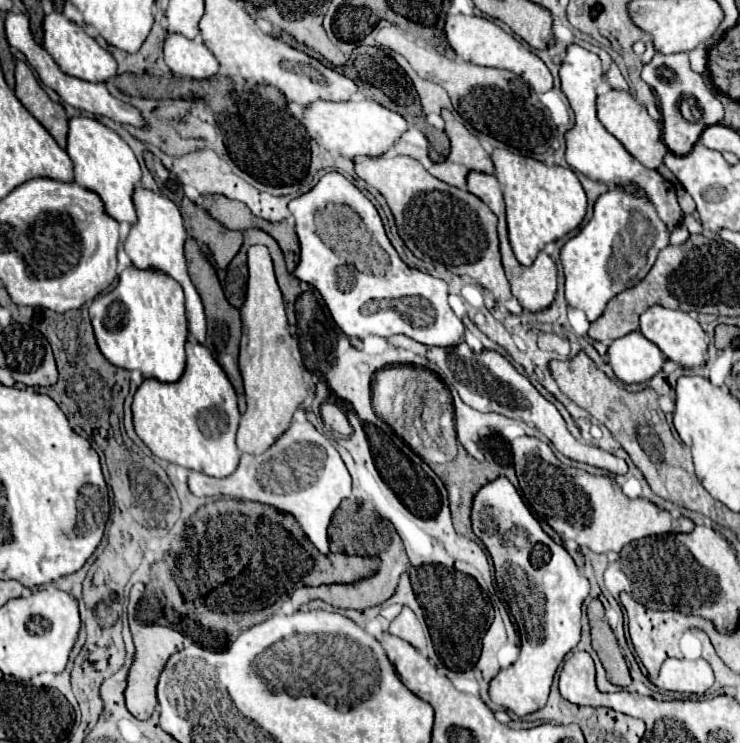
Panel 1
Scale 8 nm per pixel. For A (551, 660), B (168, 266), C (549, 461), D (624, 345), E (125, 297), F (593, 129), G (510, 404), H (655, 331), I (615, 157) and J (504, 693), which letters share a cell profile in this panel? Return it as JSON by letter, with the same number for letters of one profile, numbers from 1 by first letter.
{"A":1,"B":2,"C":3,"D":4,"E":5,"F":6,"G":7,"H":8,"I":6,"J":1}

